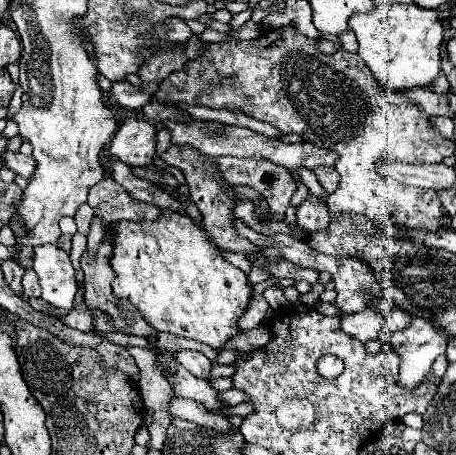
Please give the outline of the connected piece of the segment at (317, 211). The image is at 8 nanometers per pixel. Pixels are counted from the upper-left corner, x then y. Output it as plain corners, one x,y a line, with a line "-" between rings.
317,197
305,199
297,207
297,225
307,233
325,231
329,227
329,213
325,205

